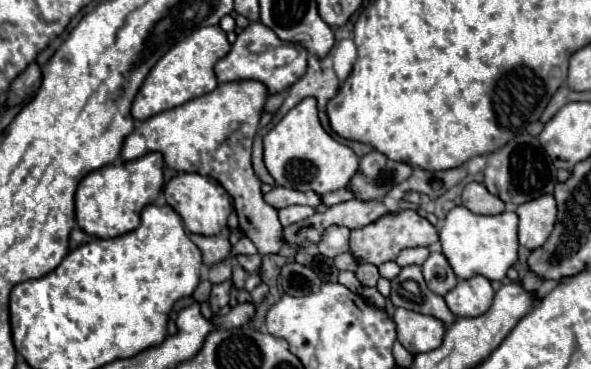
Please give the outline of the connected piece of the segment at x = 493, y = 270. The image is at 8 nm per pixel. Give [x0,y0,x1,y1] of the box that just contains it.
[439,205,517,281]

